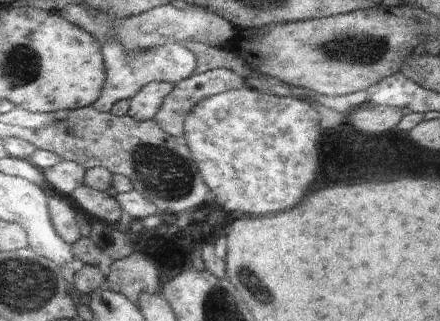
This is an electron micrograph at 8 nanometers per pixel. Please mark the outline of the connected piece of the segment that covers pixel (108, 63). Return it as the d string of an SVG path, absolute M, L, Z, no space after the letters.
M108 40L101 45L103 45L102 56L105 57L106 78L102 94L91 105L98 112L111 112L115 103L124 99L130 100L148 83L178 84L191 76L196 68L196 57L185 43L167 42L163 46L140 52L137 56L129 56L124 47L116 40Z

